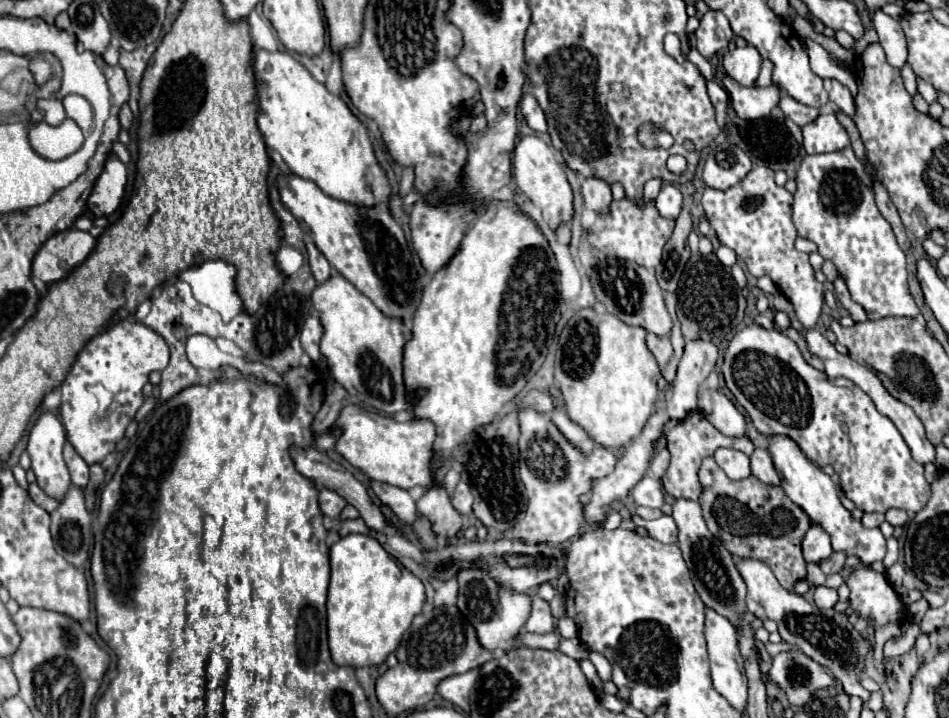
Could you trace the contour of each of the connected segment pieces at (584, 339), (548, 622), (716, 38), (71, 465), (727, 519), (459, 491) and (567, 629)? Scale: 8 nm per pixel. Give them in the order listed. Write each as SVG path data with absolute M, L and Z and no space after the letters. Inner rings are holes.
M594 309L578 311L564 327L558 351L556 351L556 387L562 391L568 417L580 425L588 437L606 449L618 451L628 445L642 431L644 423L654 411L654 401L658 397L658 377L660 367L646 347L646 331L642 327L624 325L610 313L596 313Z
M532 595L532 613L526 621L526 631L530 633L538 633L538 635L544 635L544 633L550 633L554 627L554 617L550 613L550 607L544 599L540 599L538 595Z
M708 11L700 19L700 27L696 29L697 45L702 57L712 59L720 49L728 47L730 39L734 37L728 19L720 11Z
M70 443L64 445L64 461L66 461L68 469L70 469L72 483L74 483L76 487L84 489L86 483L88 483L88 465L86 465L86 461L72 449Z
M706 457L702 461L698 477L702 483L700 505L708 529L734 557L752 557L764 561L770 565L780 585L788 591L792 591L796 581L806 579L806 561L802 557L800 543L804 533L810 529L810 517L786 497L782 487L764 485L754 475L734 481L716 465L714 457Z
M458 483L452 501L454 501L454 507L456 507L458 513L462 513L462 515L472 513L472 501L474 499L472 499L472 493L470 493L470 489L468 489L466 483Z
M560 619L556 629L558 629L560 637L564 637L564 639L570 639L570 637L576 637L576 635L578 635L578 629L576 629L576 623L574 623L574 621L564 621L564 619Z

